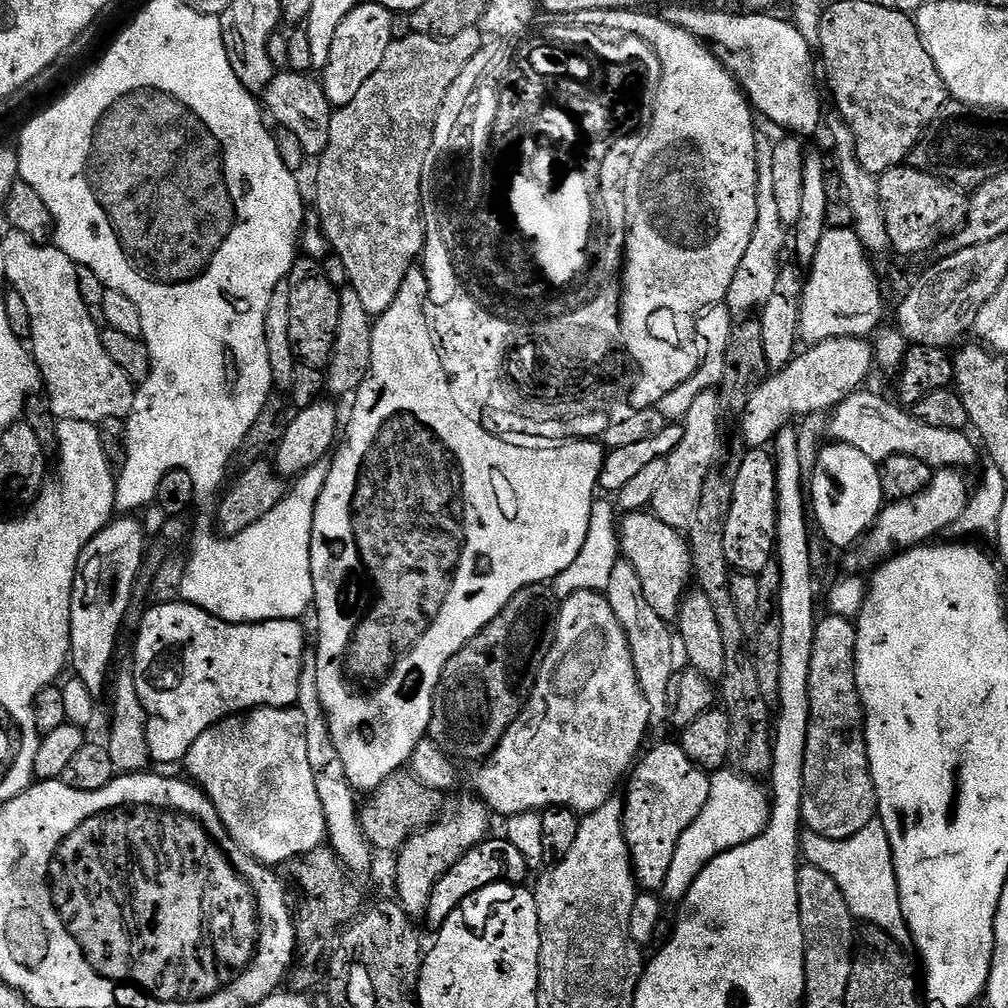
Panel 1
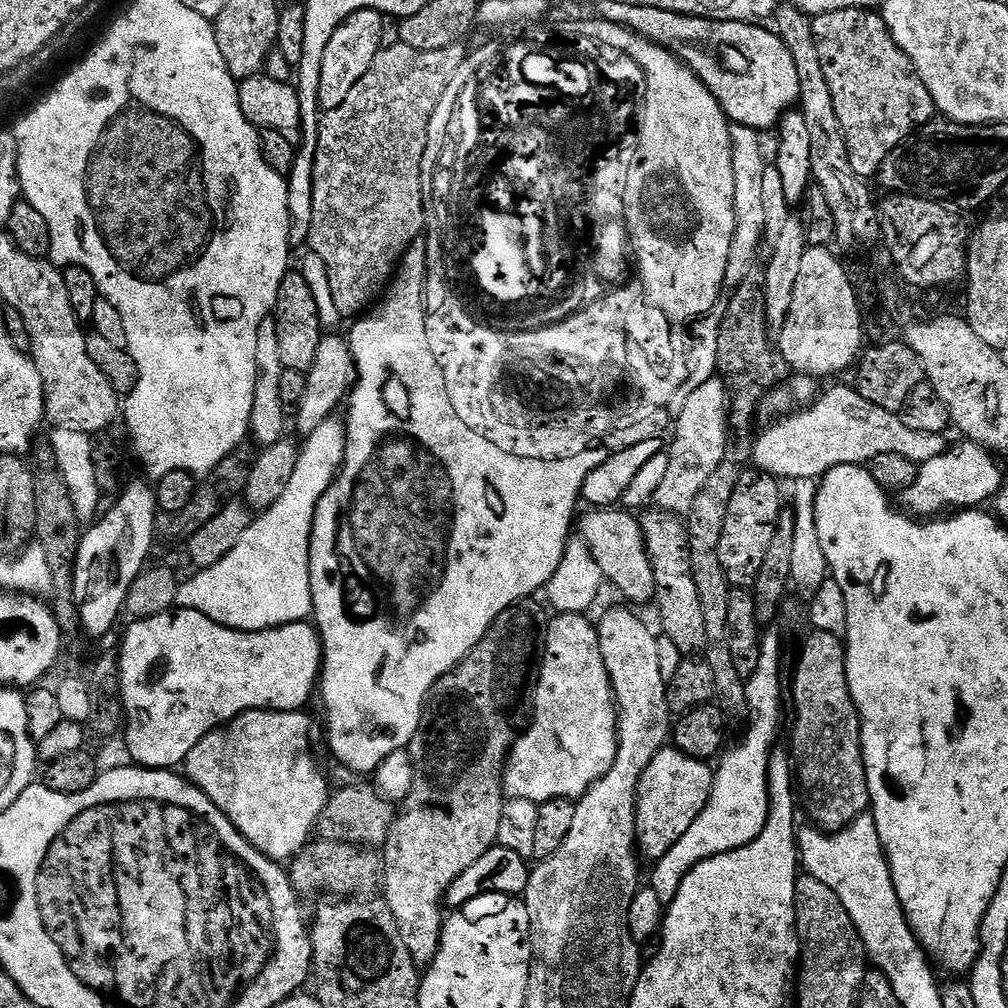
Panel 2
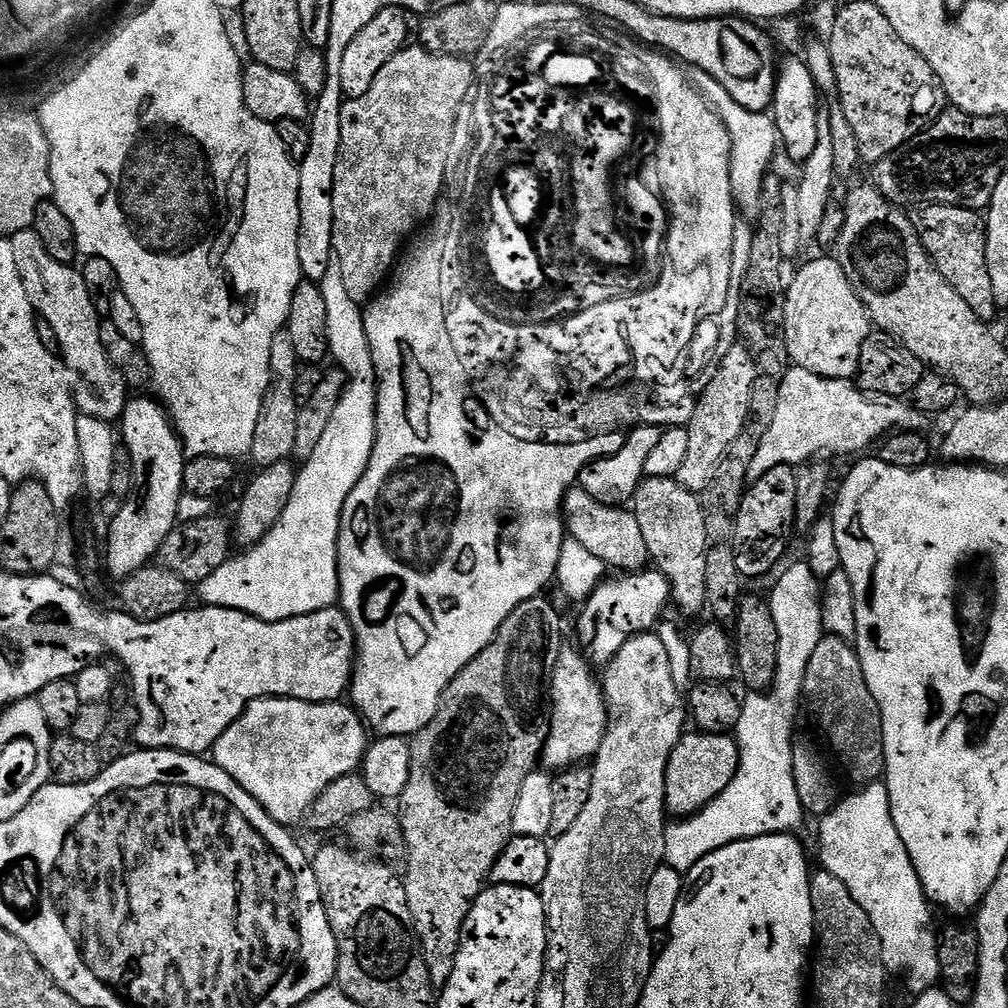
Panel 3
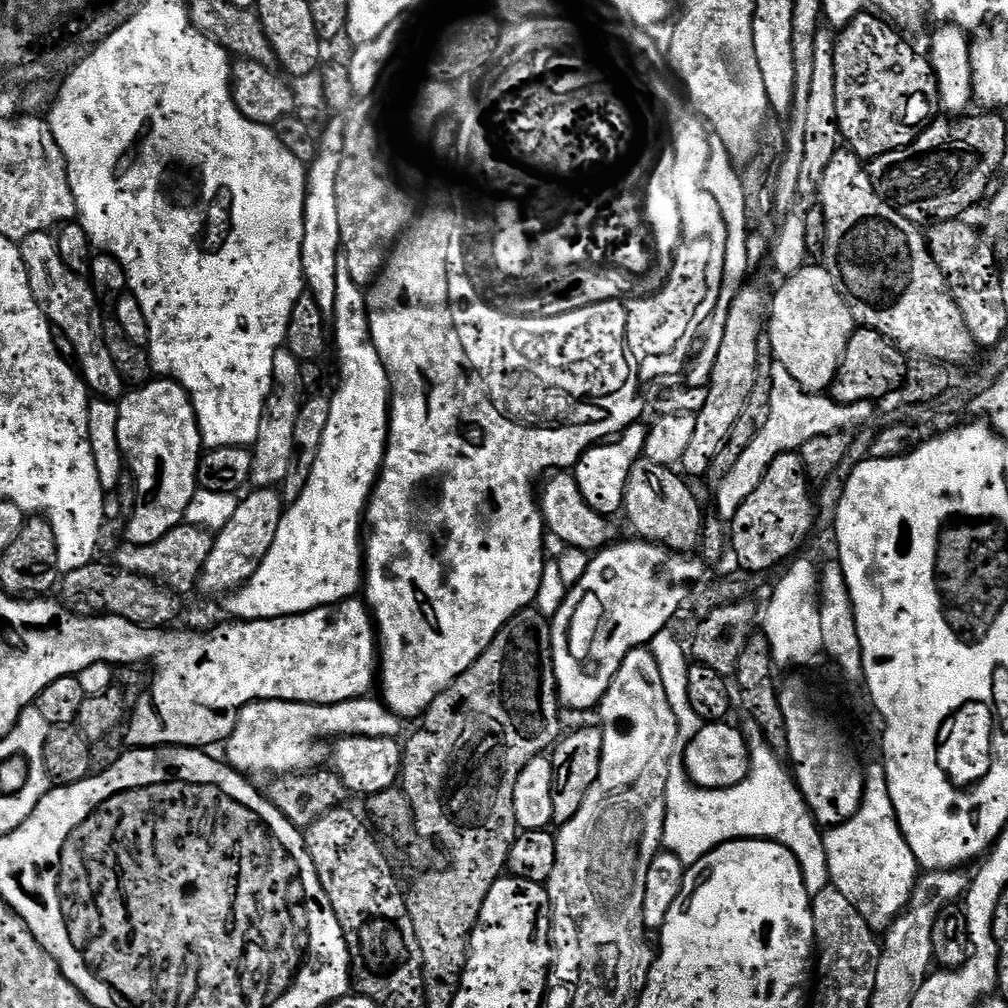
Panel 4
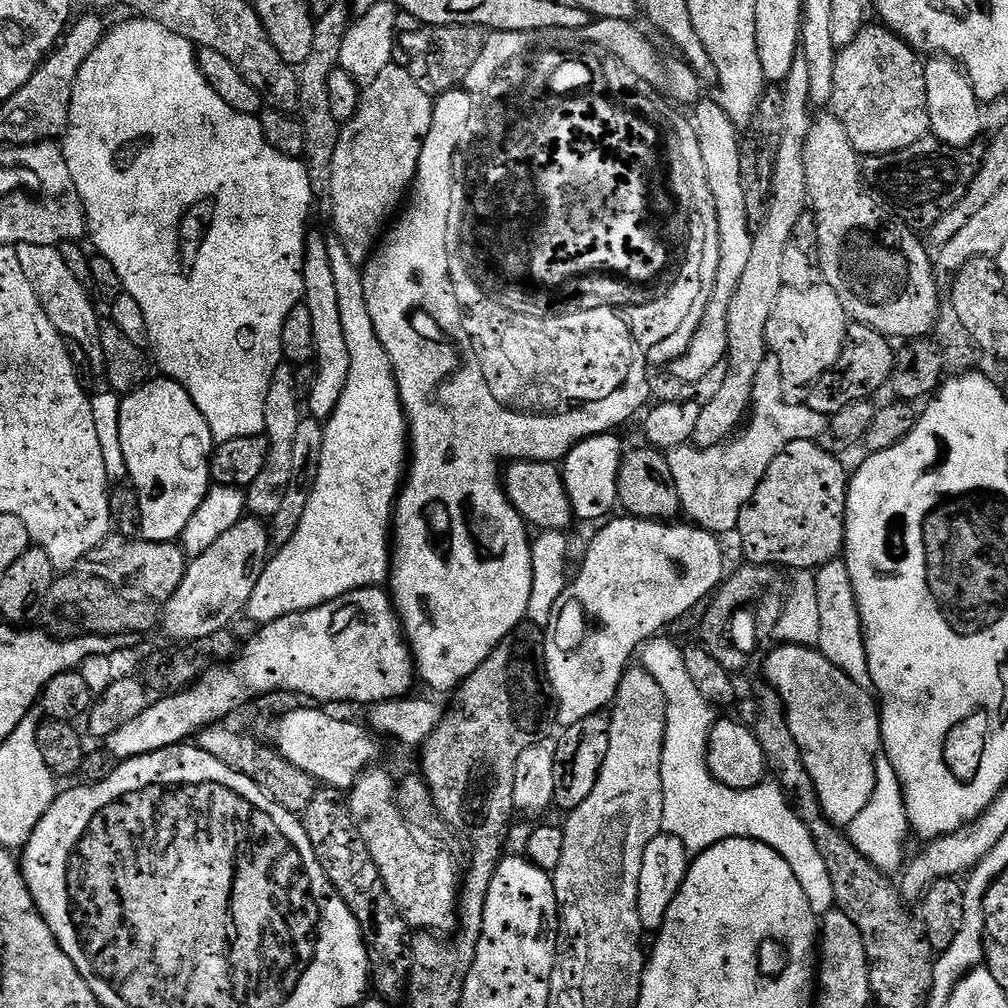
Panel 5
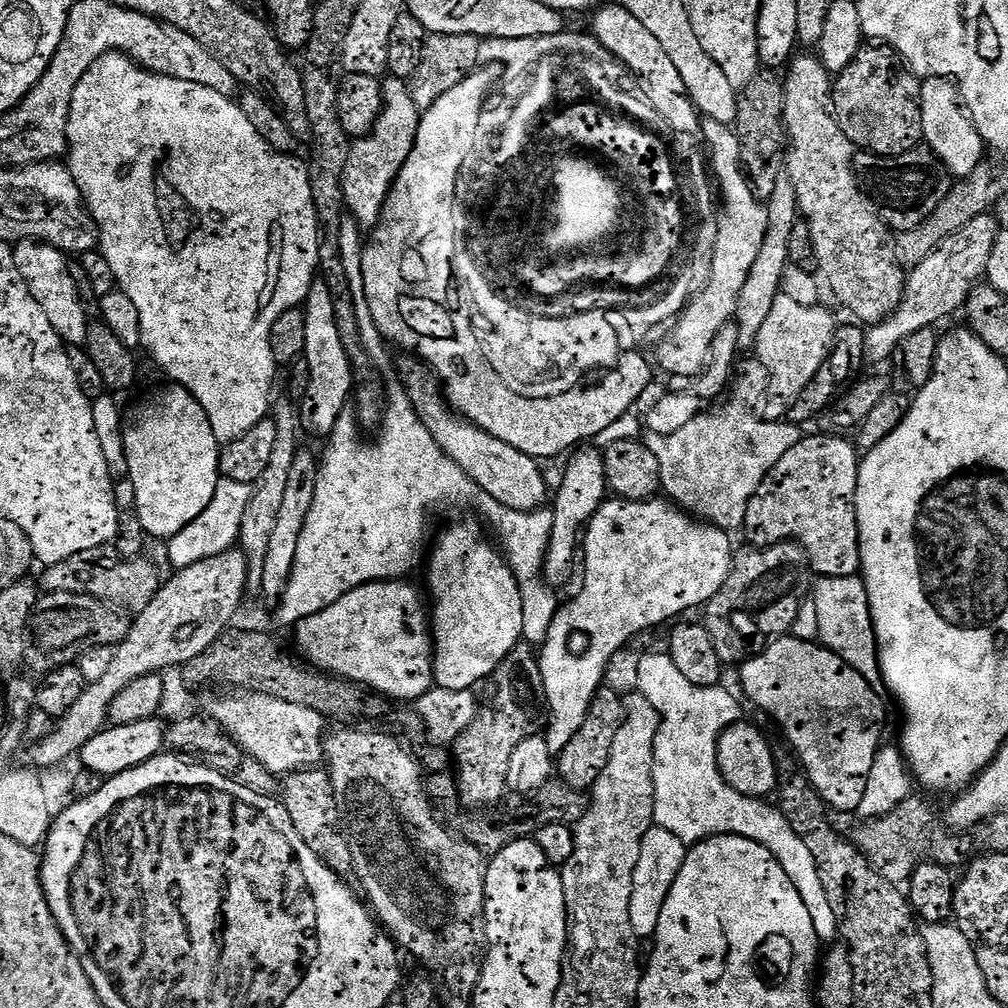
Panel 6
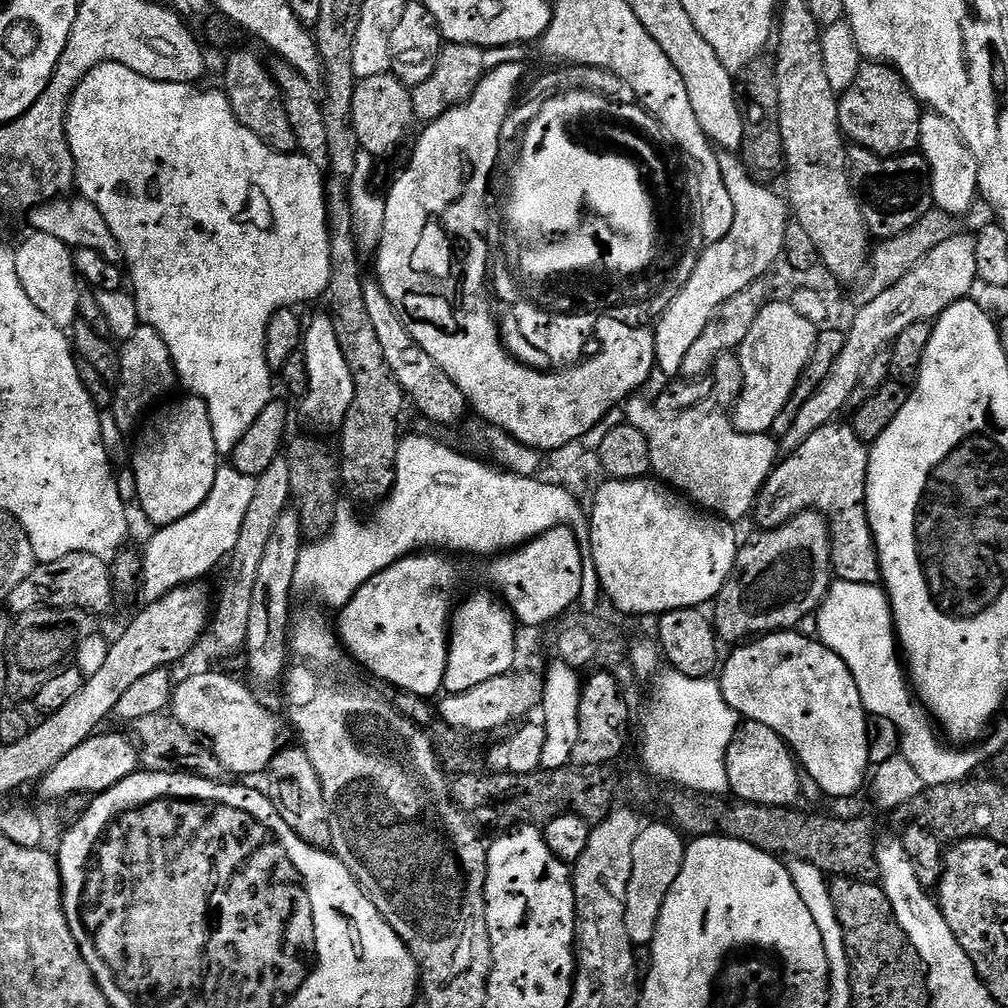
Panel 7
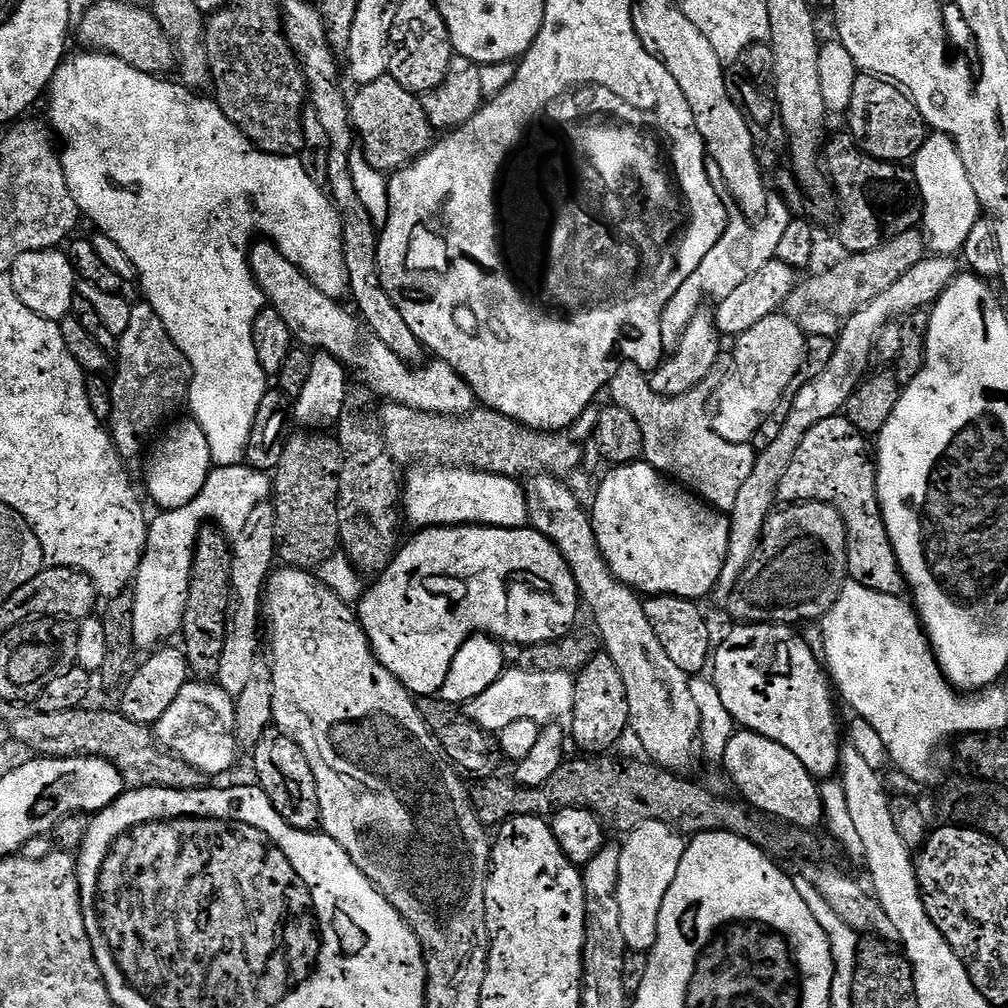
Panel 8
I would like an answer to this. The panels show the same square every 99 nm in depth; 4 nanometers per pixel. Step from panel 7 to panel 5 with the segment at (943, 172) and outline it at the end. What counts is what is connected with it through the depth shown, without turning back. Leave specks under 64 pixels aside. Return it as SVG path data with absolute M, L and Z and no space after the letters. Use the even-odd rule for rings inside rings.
M936 54L925 63L924 77L931 135L949 148L971 149L984 128L984 120L980 117L982 101L974 94L968 75L955 60Z

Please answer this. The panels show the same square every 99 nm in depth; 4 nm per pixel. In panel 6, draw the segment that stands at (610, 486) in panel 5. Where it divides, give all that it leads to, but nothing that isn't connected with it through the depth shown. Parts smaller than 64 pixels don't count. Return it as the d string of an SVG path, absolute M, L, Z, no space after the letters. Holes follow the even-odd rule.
M580 446L567 457L563 487L554 492L554 526L544 559L544 579L553 586L564 584L578 572L578 537L603 505L610 489L604 473L604 454L596 446ZM573 455L573 456L572 456ZM556 500L556 504L555 504ZM577 535L577 536L576 536Z

